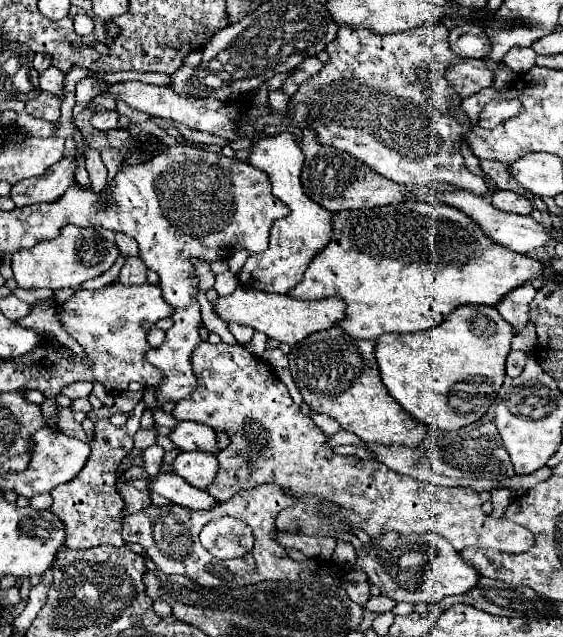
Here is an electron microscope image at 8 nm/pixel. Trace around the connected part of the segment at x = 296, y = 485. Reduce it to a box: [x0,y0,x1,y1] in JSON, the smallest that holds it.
[172,341,534,553]

